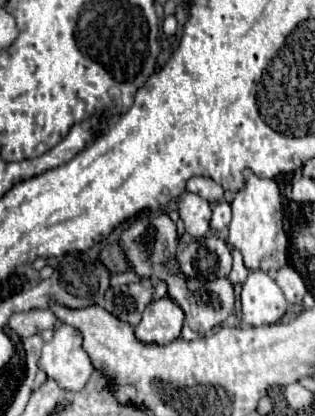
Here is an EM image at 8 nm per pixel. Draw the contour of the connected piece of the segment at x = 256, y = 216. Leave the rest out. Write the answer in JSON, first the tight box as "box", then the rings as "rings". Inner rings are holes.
{"box":[230,169,288,273],"rings":[[[250,169],[242,171],[244,187],[236,191],[230,207],[232,207],[232,221],[230,221],[230,243],[232,247],[240,249],[244,257],[244,265],[252,269],[264,269],[266,273],[274,273],[288,263],[286,247],[288,237],[284,233],[283,198],[274,179],[260,179]]]}

